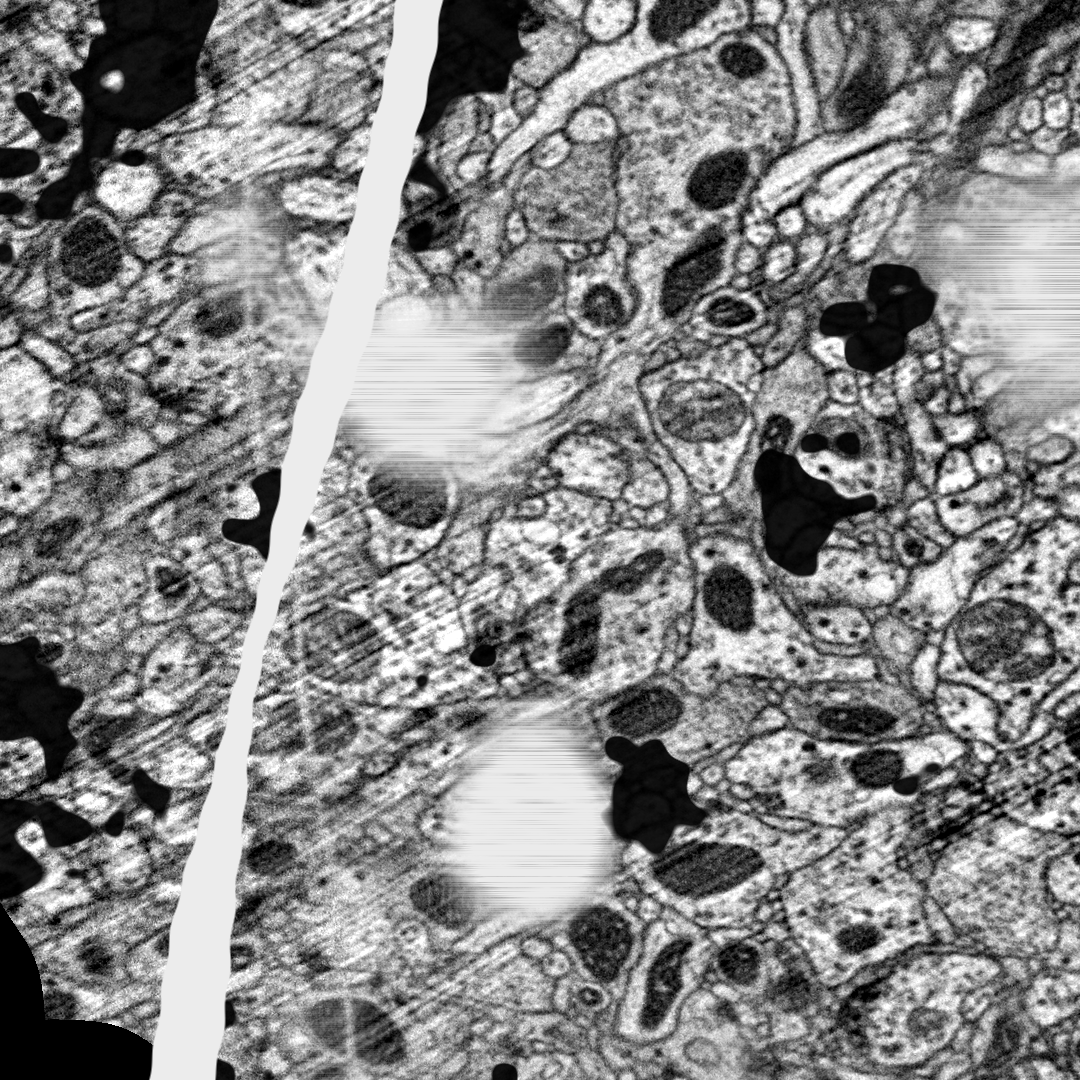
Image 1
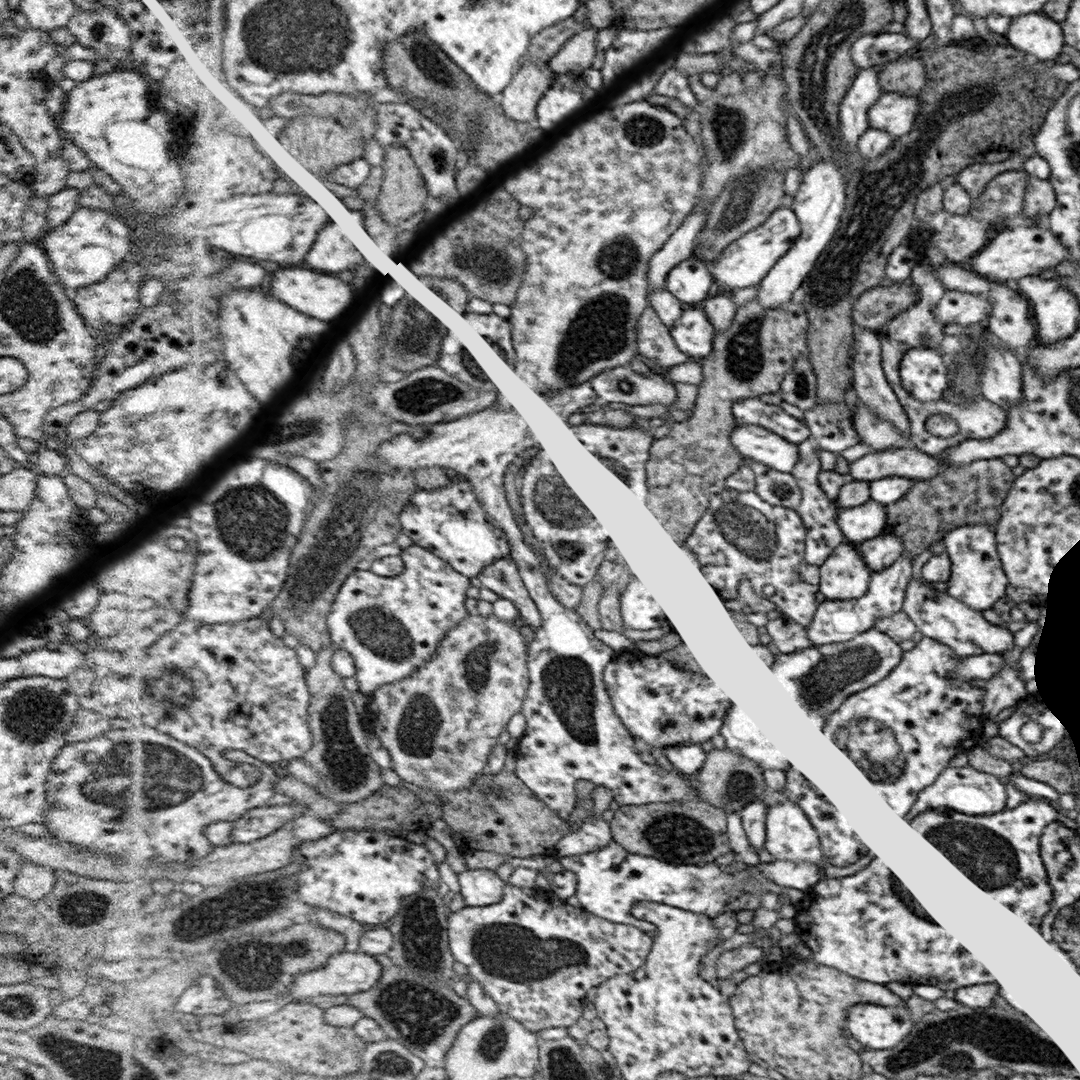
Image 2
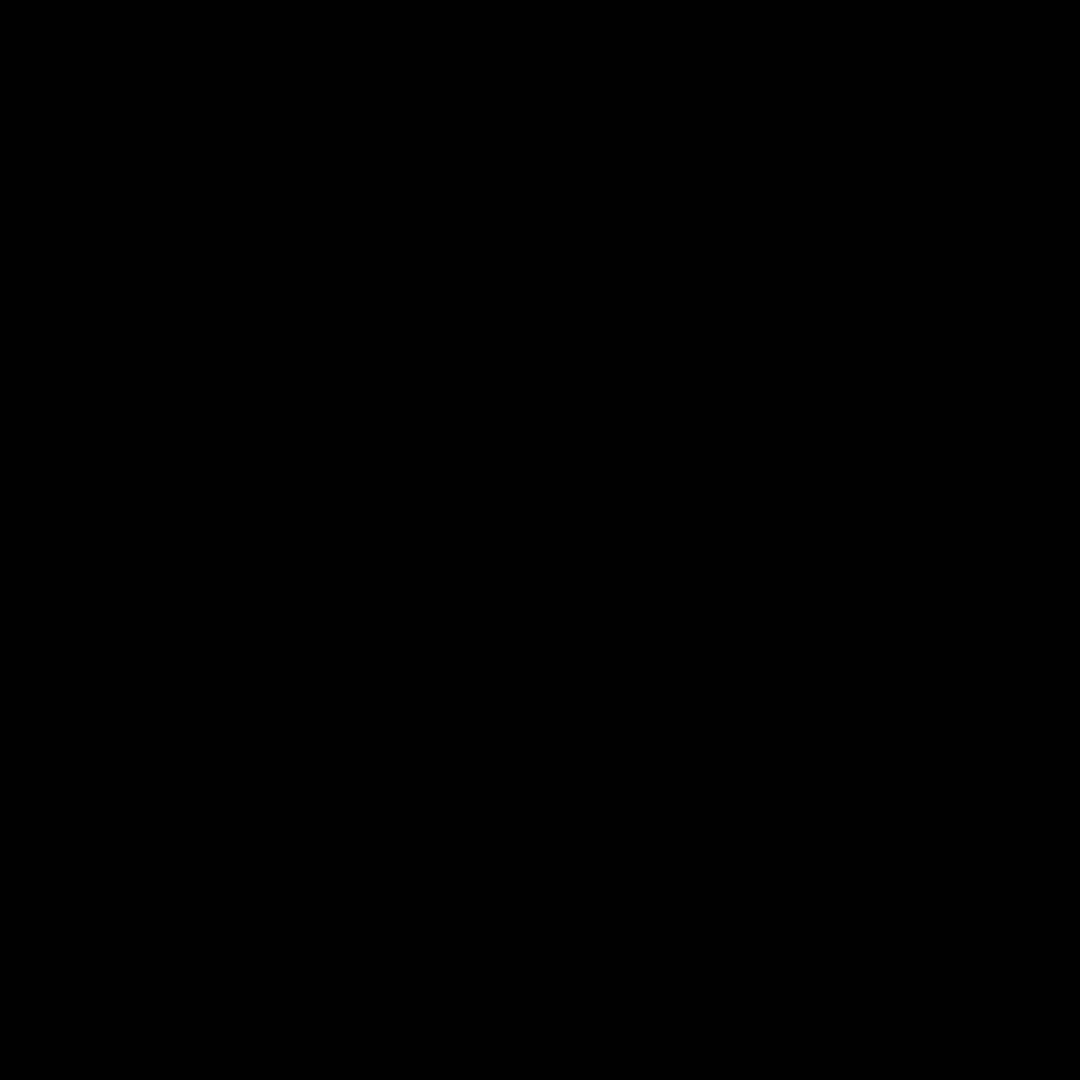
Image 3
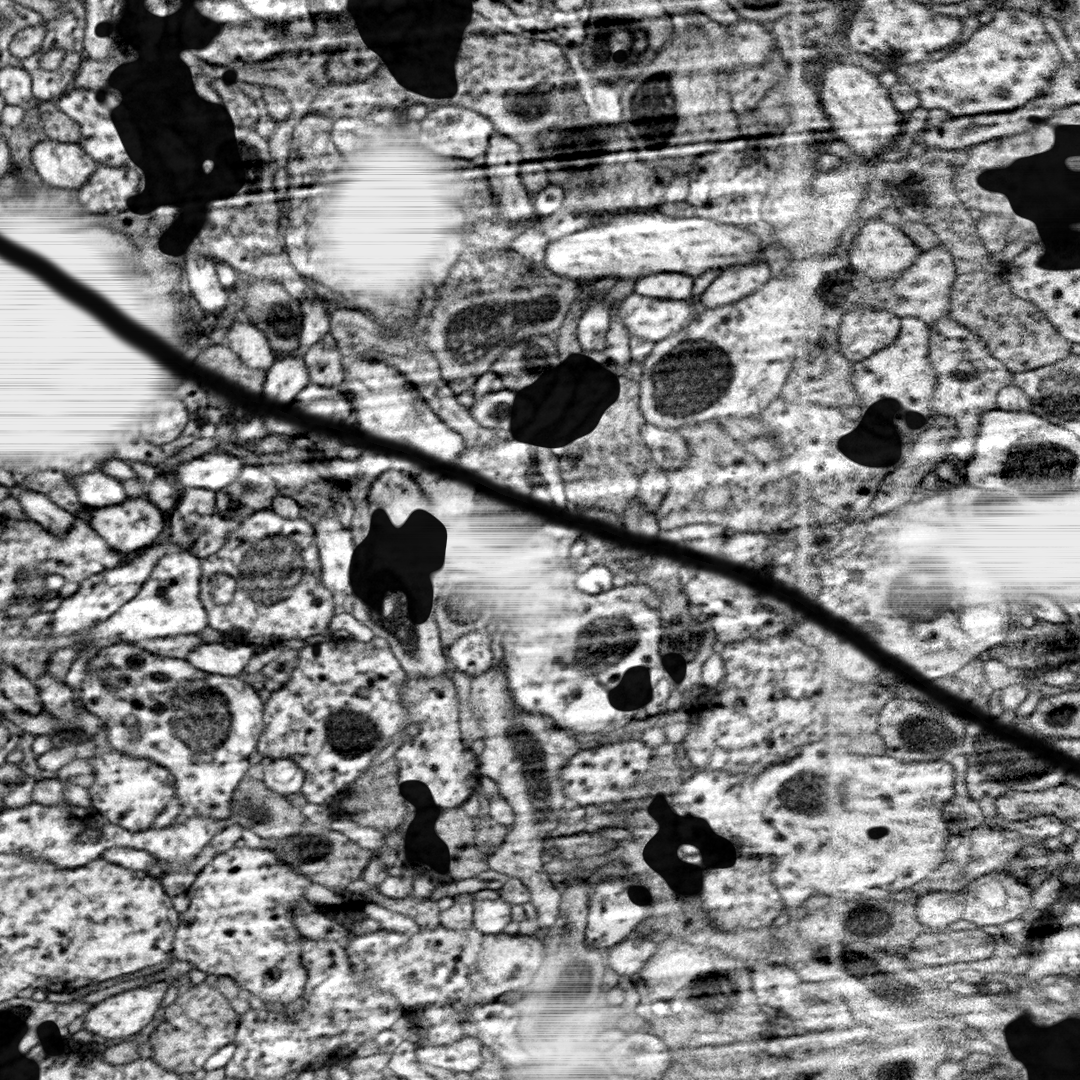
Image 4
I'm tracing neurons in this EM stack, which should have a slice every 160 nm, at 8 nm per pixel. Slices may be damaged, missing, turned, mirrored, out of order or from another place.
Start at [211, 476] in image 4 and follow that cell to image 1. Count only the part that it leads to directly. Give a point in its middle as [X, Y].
[835, 347]

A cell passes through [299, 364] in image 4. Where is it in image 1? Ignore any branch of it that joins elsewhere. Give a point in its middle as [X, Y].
[778, 262]

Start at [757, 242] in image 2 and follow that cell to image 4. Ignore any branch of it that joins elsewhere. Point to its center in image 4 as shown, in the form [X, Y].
[200, 272]

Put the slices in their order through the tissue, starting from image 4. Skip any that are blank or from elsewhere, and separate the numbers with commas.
4, 2, 1

